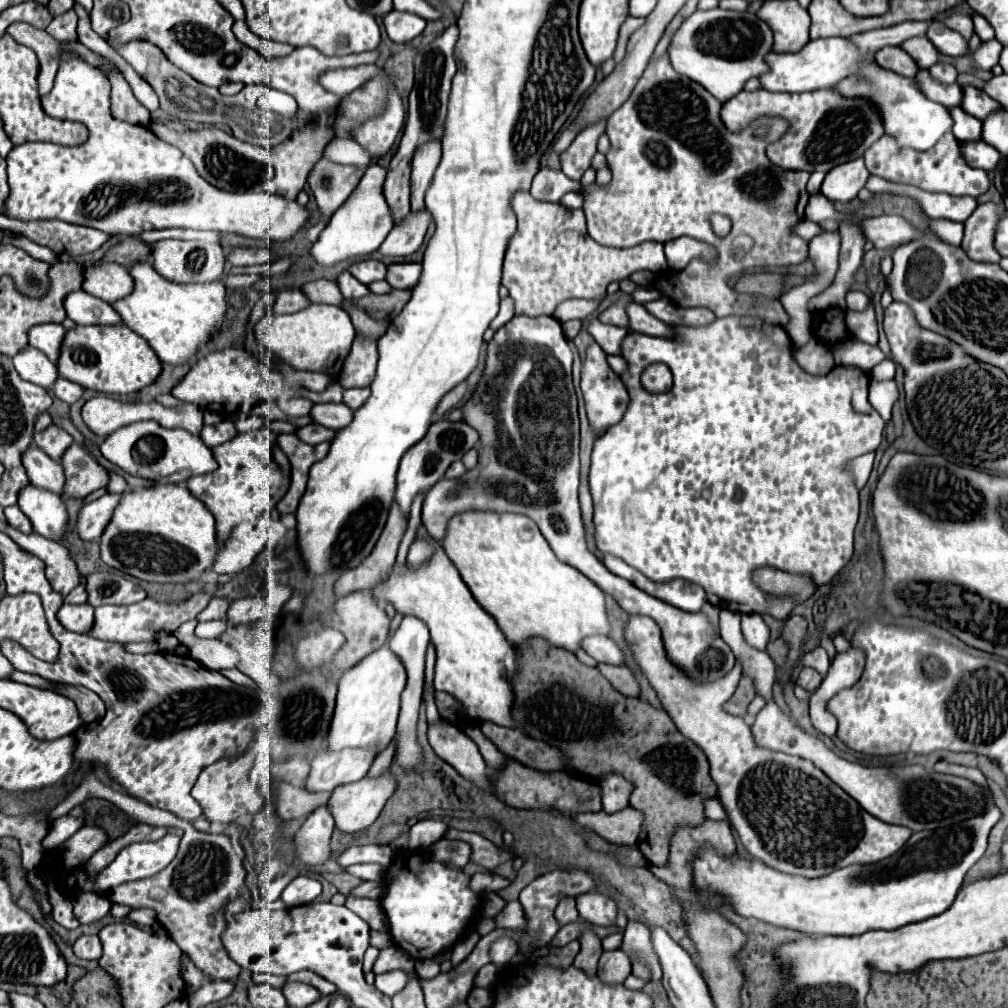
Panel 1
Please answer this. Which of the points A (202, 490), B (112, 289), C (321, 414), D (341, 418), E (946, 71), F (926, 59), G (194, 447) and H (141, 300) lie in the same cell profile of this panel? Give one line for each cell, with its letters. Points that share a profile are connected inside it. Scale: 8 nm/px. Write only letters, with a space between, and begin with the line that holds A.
A
B
C D
E
F
G
H

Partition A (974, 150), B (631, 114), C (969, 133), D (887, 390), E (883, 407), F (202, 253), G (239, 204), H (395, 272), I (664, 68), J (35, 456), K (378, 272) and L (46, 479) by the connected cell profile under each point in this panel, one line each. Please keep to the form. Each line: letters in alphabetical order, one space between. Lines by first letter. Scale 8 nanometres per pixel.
A
B I
C
D E
F
G
H
J L
K

